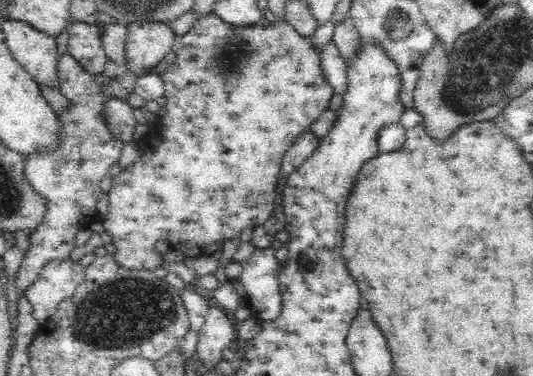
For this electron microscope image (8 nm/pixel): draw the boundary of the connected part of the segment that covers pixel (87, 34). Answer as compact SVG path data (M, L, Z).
M74 21L67 30L69 30L67 52L89 74L101 74L108 60L101 44L101 31L96 25L77 21Z

